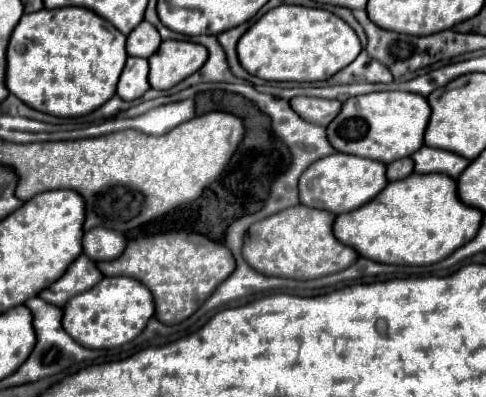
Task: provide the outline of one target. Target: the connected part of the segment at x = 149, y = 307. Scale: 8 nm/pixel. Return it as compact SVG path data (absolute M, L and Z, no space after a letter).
M103 277L93 289L77 295L63 307L63 329L83 347L113 349L135 339L153 313L153 297L145 285L131 277Z

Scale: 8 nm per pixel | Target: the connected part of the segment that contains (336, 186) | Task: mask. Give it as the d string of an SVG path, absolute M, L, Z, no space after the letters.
M333 153L329 157L323 157L315 161L315 165L309 165L303 171L303 177L299 177L299 201L301 205L325 209L333 215L341 215L353 209L359 209L371 197L379 193L387 185L385 177L385 165L373 159L363 159L357 155L343 155Z

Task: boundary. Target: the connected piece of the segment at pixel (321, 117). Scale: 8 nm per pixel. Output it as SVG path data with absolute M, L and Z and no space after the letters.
M293 97L289 105L299 113L305 121L313 121L315 125L327 127L335 115L341 111L339 101L331 99L317 99L317 97Z

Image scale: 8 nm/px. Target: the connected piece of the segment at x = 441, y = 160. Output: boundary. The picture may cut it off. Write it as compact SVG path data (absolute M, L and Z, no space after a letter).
M423 145L419 151L415 151L411 155L413 163L415 163L415 173L447 173L447 177L457 179L463 169L469 165L467 159L445 151L445 149L435 149L435 147L427 147Z

